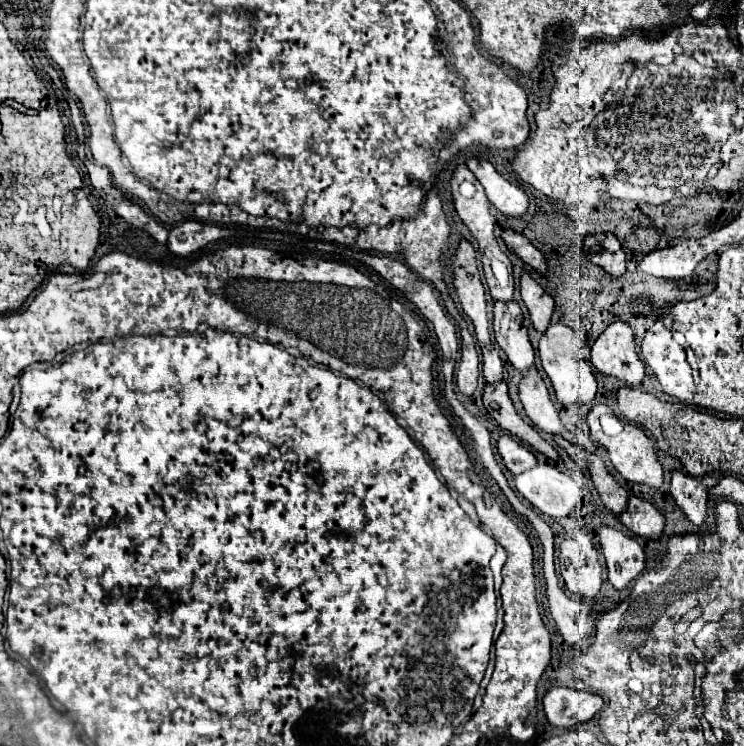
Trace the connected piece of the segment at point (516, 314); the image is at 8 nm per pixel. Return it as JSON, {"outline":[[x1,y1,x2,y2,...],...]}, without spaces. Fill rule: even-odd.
{"outline":[[510,301,510,303,494,303,494,333,496,333,496,341,498,341,500,349,508,355,508,361,520,373,526,373,534,365,534,349,532,349,532,345,528,341,526,327,522,325,522,311,520,311,518,303,514,303,514,301]]}

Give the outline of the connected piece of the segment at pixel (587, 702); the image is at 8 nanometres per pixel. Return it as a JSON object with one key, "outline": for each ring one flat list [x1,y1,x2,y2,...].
{"outline":[[552,687,544,699,544,711,554,727,564,727,570,729,580,723,588,723,600,709,602,709,602,697,588,693,588,691,578,691,578,689,568,689,568,687]]}

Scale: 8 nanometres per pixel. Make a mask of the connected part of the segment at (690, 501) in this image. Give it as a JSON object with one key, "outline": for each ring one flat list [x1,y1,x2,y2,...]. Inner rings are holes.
{"outline":[[682,471,672,473,670,493,676,505,684,511,690,523,702,527,708,515,708,489,714,487,718,481,712,477,690,477]]}

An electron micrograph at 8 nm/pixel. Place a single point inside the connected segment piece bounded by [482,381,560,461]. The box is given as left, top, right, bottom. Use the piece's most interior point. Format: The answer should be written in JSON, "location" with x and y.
{"location":[496,400]}

